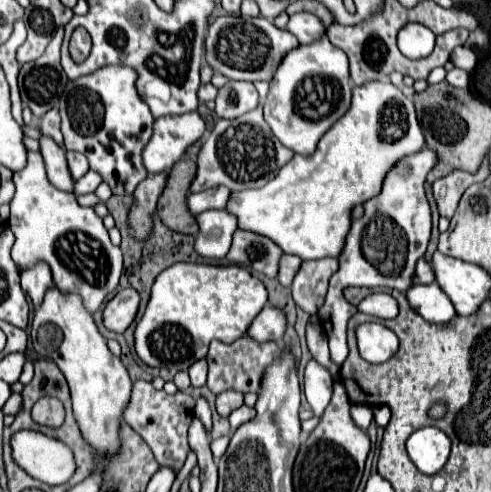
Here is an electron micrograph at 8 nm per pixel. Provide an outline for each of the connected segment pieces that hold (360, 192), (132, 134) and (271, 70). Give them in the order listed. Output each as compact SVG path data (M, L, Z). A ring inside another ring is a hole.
M370 81L352 89L350 111L324 133L312 157L306 159L294 155L264 187L234 191L226 209L238 217L238 227L270 237L282 247L284 253L298 255L304 261L340 257L340 251L344 249L344 237L352 225L352 209L380 195L384 175L388 175L388 171L396 167L400 159L414 155L424 147L424 133L418 123L414 103L390 81Z
M106 65L92 75L70 81L58 105L66 151L84 153L90 169L102 175L114 195L132 195L136 185L148 175L142 165L142 149L152 135L154 117L138 97L134 81L136 73L130 67Z
M224 15L218 17L206 37L206 63L226 75L228 79L238 81L270 81L276 73L278 63L282 63L284 55L292 49L296 49L300 43L298 39L286 31L278 29L274 23L270 23L264 17L234 17Z

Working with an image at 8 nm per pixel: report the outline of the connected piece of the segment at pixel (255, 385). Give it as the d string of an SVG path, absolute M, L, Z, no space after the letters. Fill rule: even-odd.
M246 335L230 345L220 343L220 341L212 341L210 343L210 351L208 351L208 389L218 395L226 389L236 389L242 393L248 391L260 391L260 383L264 377L266 367L270 367L274 363L274 359L278 357L278 345L276 343L256 343L254 339L248 339Z

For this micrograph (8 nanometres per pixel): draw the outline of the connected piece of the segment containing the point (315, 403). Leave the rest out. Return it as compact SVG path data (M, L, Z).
M312 359L306 365L306 373L304 373L304 395L306 395L314 415L320 417L324 413L324 409L328 407L328 403L332 399L332 385L334 385L332 375Z

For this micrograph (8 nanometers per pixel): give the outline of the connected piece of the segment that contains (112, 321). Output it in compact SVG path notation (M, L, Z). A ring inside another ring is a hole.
M128 287L118 291L116 297L110 299L104 309L104 325L110 331L124 333L132 325L138 313L138 307L140 307L140 295L136 289Z

